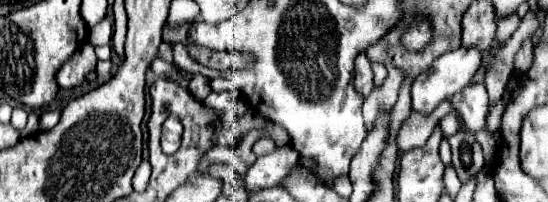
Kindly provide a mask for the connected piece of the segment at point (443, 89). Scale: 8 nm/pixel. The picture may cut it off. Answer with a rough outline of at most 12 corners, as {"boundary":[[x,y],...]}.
{"boundary":[[482,51],[440,55],[412,83],[412,109],[432,113],[470,85]]}

